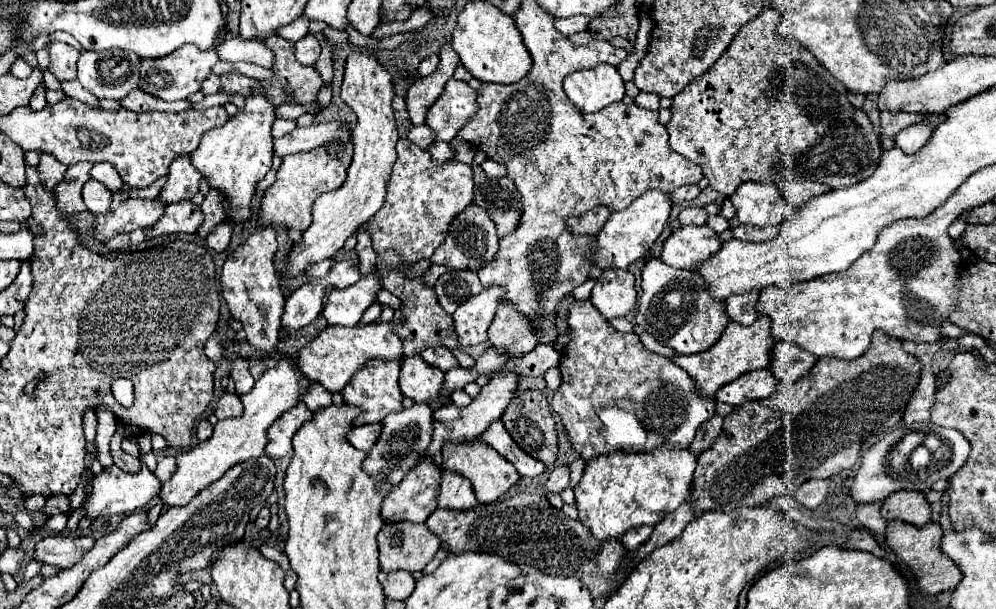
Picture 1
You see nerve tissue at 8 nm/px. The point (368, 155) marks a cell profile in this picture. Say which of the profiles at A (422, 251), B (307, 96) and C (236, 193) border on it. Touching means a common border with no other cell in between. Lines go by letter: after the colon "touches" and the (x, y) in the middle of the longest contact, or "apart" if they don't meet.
A: touches (386, 185)
B: apart
C: apart

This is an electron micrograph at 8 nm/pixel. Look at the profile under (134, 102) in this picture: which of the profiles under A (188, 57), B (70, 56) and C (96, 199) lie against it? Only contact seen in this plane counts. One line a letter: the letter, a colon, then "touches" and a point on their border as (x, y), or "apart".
A: touches (159, 97)
B: apart
C: apart

